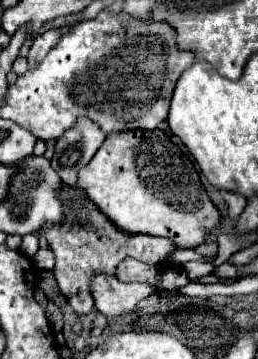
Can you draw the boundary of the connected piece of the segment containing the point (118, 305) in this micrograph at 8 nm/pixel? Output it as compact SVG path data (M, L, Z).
M95 273L89 281L89 287L91 287L95 307L107 317L133 311L139 299L155 291L155 287L151 285L121 283L115 275L105 275L105 273Z

